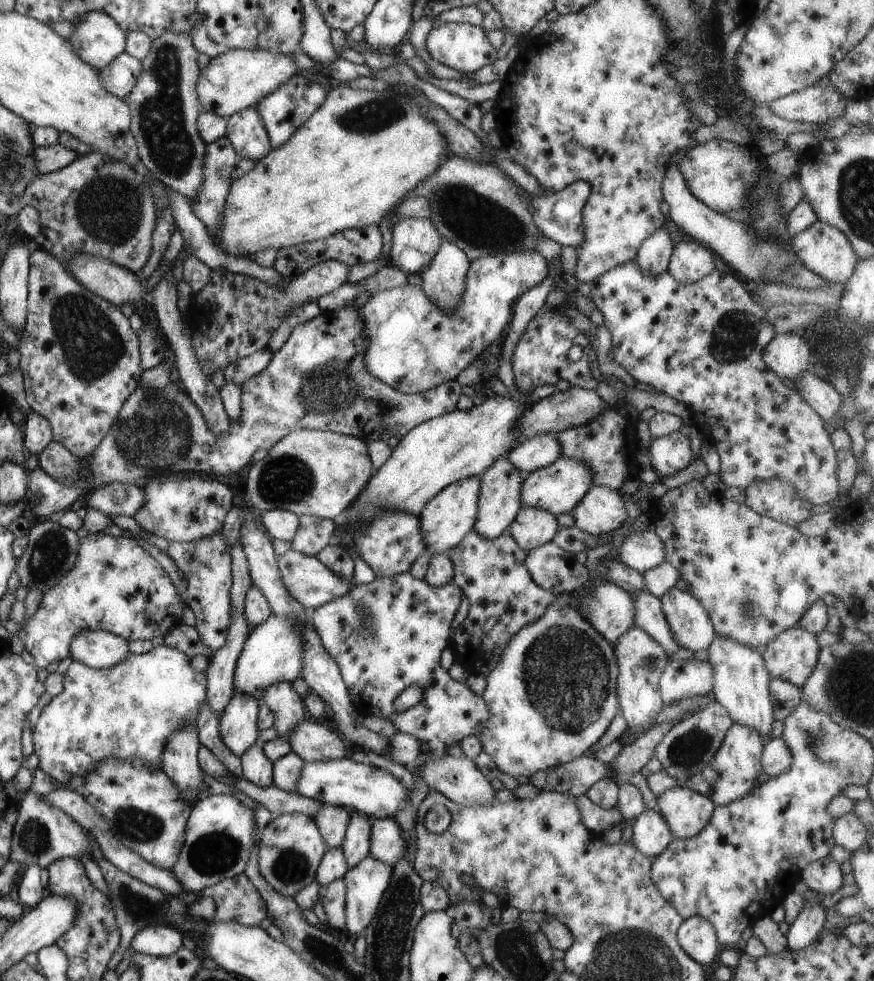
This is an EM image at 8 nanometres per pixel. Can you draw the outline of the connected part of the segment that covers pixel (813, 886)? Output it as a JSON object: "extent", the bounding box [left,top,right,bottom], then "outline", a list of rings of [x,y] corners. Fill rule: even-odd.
{"extent":[799,856,843,895],"outline":[[[829,856],[809,862],[799,876],[799,880],[815,894],[829,895],[843,885],[840,864]]]}

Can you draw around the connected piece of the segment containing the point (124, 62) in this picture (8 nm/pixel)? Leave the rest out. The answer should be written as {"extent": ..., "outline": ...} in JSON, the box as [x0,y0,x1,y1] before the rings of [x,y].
{"extent":[97,51,141,99],"outline":[[[123,51],[98,70],[97,78],[105,92],[123,99],[135,86],[137,78],[139,78],[139,70],[141,70],[140,61]]]}

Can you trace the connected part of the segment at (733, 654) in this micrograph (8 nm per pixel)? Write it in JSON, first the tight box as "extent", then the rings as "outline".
{"extent":[706,633,772,742],"outline":[[[716,633],[706,649],[709,655],[709,664],[712,671],[711,698],[719,702],[729,717],[744,726],[754,727],[764,739],[764,742],[771,739],[772,703],[768,685],[770,677],[764,666],[764,661],[757,651],[749,646],[740,644],[730,637],[717,635]]]}

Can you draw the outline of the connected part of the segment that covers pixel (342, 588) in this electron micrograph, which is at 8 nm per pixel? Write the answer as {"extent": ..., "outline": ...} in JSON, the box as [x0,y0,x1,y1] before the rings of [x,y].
{"extent":[277,549,354,612],"outline":[[[288,549],[277,556],[277,570],[287,592],[309,612],[332,598],[343,596],[354,584],[352,578],[339,578],[327,570],[313,555],[302,555]]]}

